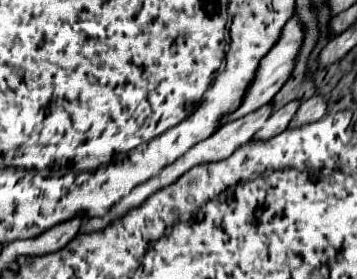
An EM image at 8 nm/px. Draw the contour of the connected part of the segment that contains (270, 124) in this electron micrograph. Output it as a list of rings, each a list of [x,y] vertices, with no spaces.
[[[295,100],[295,102],[289,102],[287,106],[283,106],[281,110],[273,112],[273,114],[269,116],[269,120],[265,122],[265,126],[253,136],[253,140],[269,140],[269,138],[281,134],[283,130],[287,130],[289,120],[295,116],[297,108],[299,108],[299,102]]]

